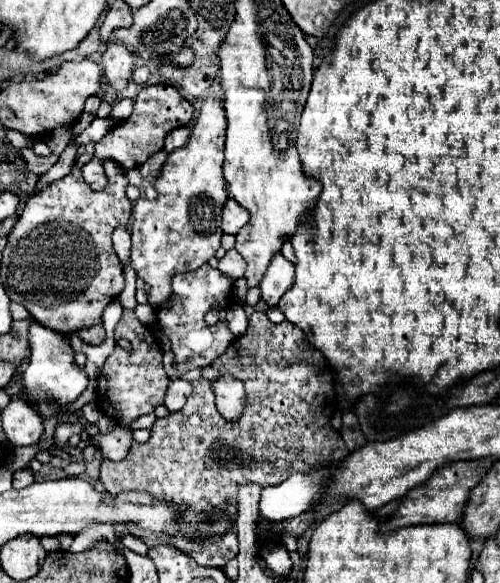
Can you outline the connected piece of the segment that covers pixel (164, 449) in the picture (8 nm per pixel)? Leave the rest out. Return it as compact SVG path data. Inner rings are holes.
M252 313L252 317L248 319L250 321L250 327L248 331L242 335L242 337L236 337L230 347L226 349L226 353L222 357L218 357L218 361L214 361L212 365L208 365L206 369L202 369L202 377L200 381L194 383L194 389L192 389L192 395L188 397L186 405L178 411L178 413L170 413L168 417L164 419L156 419L154 421L154 427L152 427L152 437L148 443L140 445L140 443L132 443L132 449L128 453L128 457L124 461L102 461L102 467L100 467L100 481L106 485L106 489L110 493L124 493L124 491L130 491L130 489L138 489L138 491L146 491L146 493L154 493L154 497L166 497L166 501L174 501L174 505L186 505L186 509L198 509L198 517L202 517L202 509L226 509L226 513L230 513L230 533L226 533L226 537L216 537L214 541L186 541L184 537L166 537L164 533L158 535L158 539L154 539L156 543L170 543L174 547L178 547L180 551L188 553L188 557L192 557L196 563L200 565L208 565L208 567L222 567L228 559L236 557L238 555L238 537L236 537L236 515L238 515L238 489L248 485L248 483L256 483L260 487L270 487L270 485L278 485L282 481L286 481L286 477L290 477L290 473L310 473L310 469L314 469L314 465L334 465L334 461L342 461L342 457L348 455L348 449L340 437L340 433L336 433L332 427L330 427L330 417L334 415L336 411L336 393L334 393L334 387L330 383L328 377L322 377L322 369L328 365L326 357L314 349L314 345L310 345L306 341L306 335L302 333L302 329L298 329L294 323L290 321L284 321L280 325L272 323L266 313ZM220 375L232 375L236 379L240 379L246 387L246 411L242 413L242 417L238 421L222 421L222 415L216 411L216 405L214 405L214 391L212 391L212 385L214 381L218 381Z

